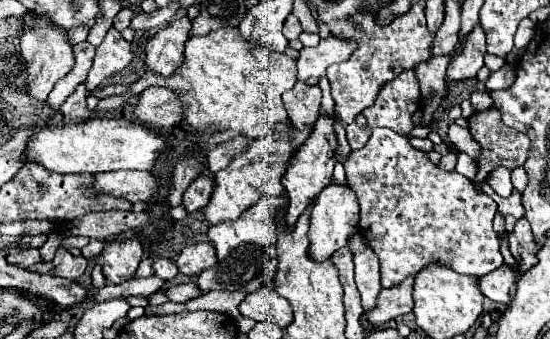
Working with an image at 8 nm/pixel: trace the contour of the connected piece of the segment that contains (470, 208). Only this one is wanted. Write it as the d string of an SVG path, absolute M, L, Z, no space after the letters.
M384 128L372 130L366 146L354 150L346 158L344 168L348 184L356 190L360 200L360 234L368 240L368 244L380 258L382 286L400 284L408 276L420 272L432 260L448 264L458 274L472 274L476 278L504 264L498 236L492 230L496 202L488 194L478 192L476 184L456 170L446 172L440 166L432 164L428 154L412 148L406 136Z

